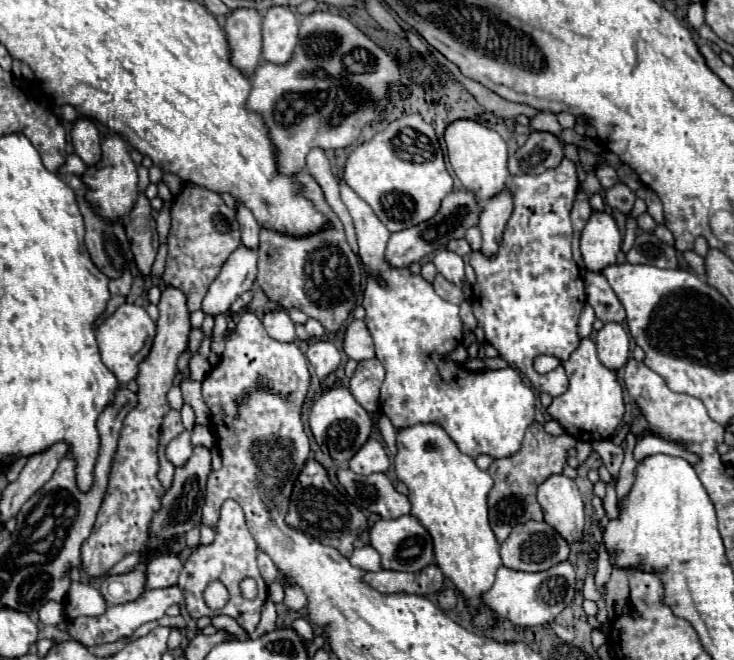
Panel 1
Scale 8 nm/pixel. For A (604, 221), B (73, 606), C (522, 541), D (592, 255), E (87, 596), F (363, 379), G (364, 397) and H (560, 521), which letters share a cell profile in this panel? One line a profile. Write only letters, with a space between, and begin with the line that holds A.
A D
B E
C
F G
H

